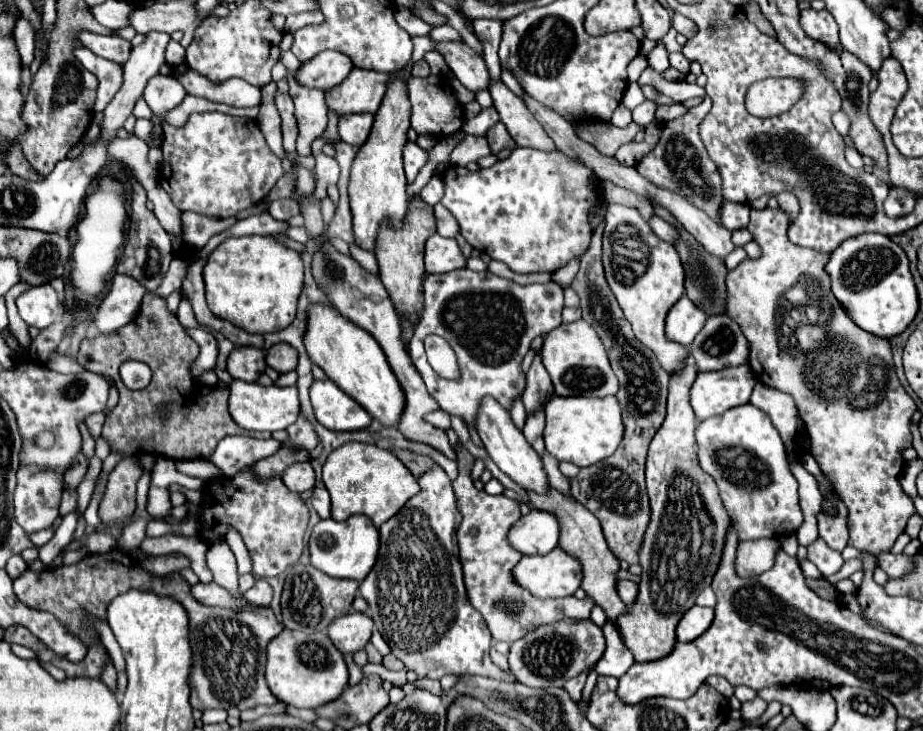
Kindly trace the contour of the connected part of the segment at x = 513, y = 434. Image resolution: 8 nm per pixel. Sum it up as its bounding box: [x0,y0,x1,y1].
[475,398,549,494]

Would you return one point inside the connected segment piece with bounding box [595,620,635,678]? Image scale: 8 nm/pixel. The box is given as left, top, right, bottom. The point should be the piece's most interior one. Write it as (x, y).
(617, 659)

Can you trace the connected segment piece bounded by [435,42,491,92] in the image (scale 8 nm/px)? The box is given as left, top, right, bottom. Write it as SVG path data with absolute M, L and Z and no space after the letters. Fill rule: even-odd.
M437 42L435 48L445 56L445 62L467 90L489 90L491 78L487 74L485 62L469 46L455 42Z

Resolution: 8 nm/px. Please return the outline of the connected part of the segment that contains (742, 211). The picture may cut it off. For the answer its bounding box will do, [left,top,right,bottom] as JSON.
[721,202,751,232]

